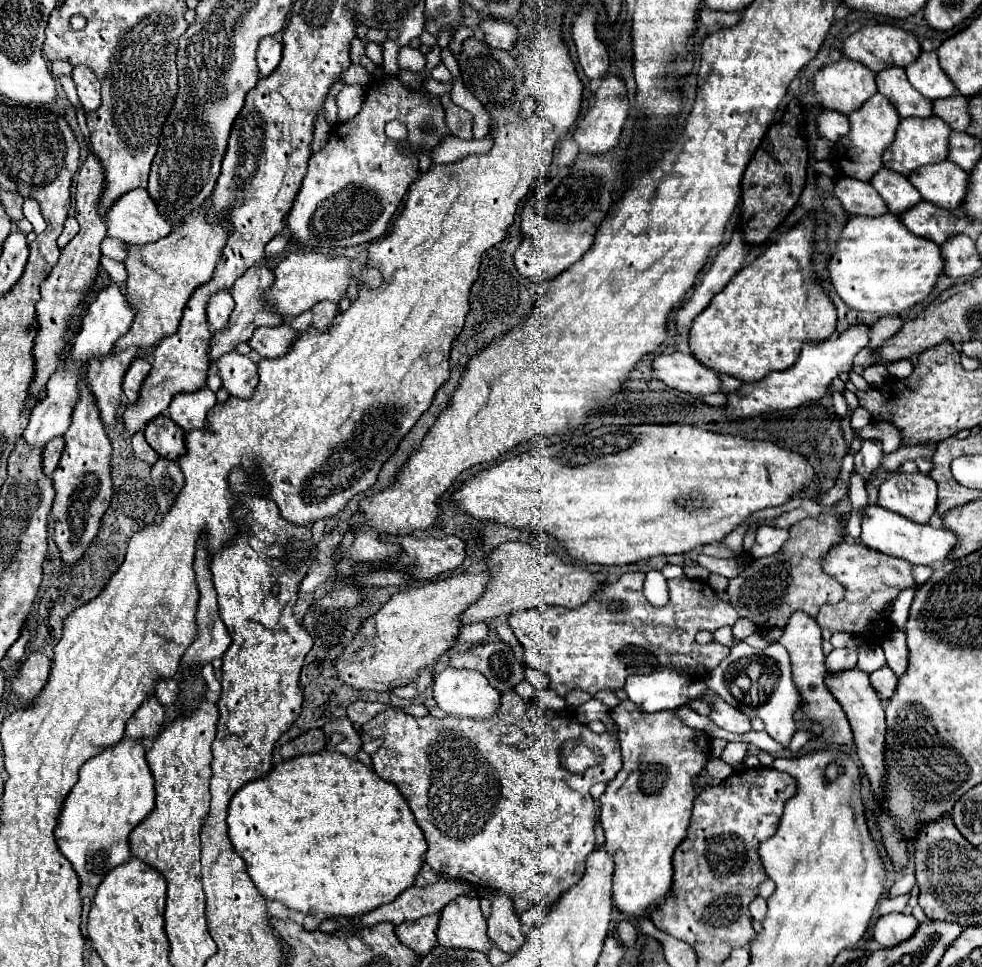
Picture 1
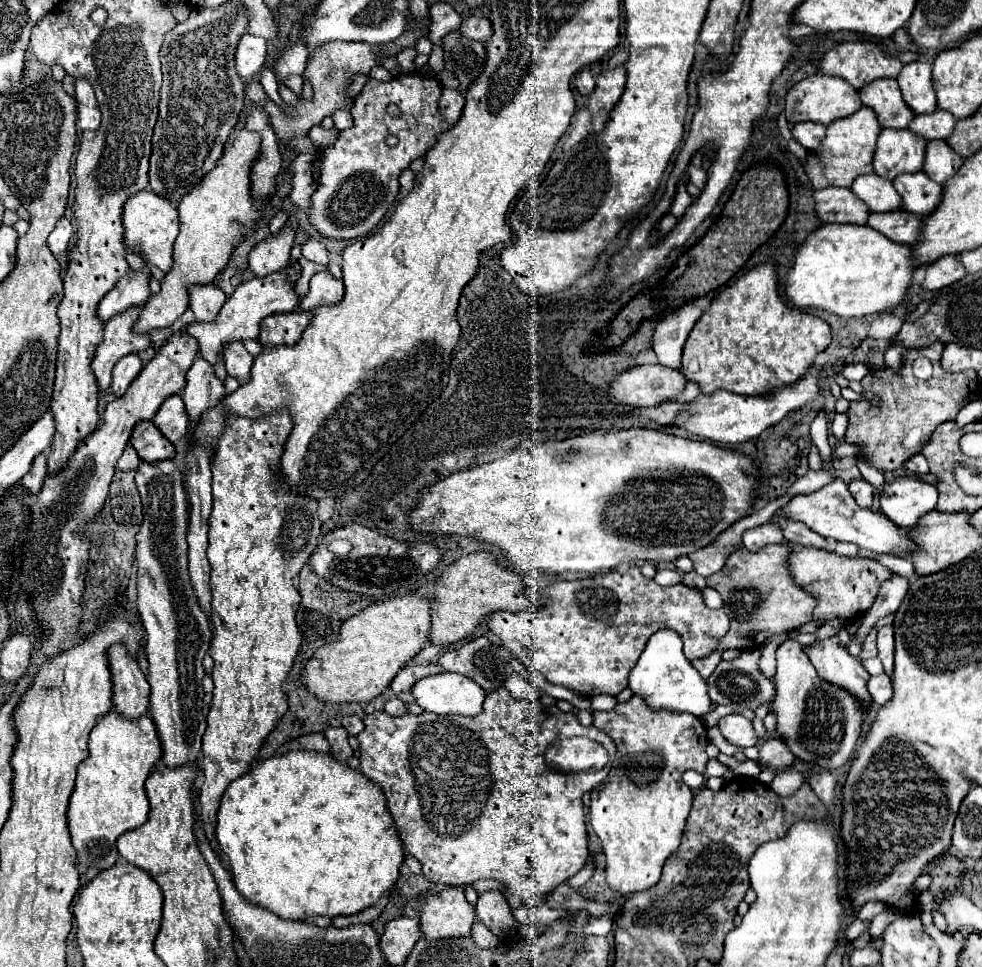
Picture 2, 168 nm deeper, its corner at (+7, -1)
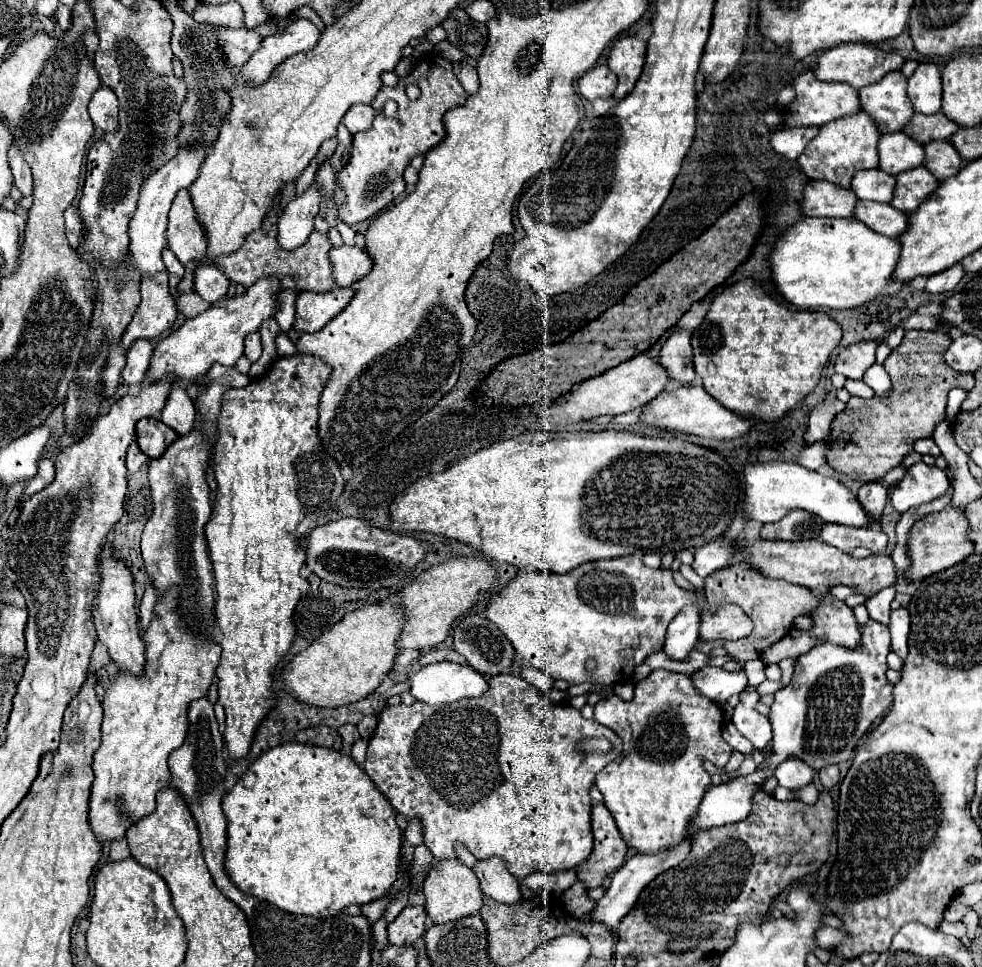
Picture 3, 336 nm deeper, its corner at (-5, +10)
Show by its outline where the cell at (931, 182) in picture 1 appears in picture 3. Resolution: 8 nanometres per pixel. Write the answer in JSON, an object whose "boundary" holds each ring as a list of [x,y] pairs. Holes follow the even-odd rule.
{"boundary":[[[923,165],[915,167],[897,175],[897,185],[891,203],[895,205],[895,209],[905,209],[905,213],[913,213],[919,203],[927,199],[937,187],[939,181]]]}

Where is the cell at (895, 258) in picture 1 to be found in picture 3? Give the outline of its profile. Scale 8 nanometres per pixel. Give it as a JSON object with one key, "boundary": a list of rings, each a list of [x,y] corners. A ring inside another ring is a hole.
{"boundary":[[[801,217],[793,223],[773,245],[769,253],[771,281],[775,289],[797,309],[817,311],[817,309],[853,309],[863,303],[877,299],[879,291],[891,283],[891,273],[899,259],[899,241],[883,237],[871,231],[867,225],[855,219],[821,219],[821,217]]]}

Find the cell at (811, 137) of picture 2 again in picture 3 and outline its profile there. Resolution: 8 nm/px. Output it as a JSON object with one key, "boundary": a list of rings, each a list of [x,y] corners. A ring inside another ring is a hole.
{"boundary":[[[817,127],[783,129],[783,131],[773,133],[769,143],[771,143],[775,153],[779,153],[779,155],[783,155],[787,159],[797,159],[815,133],[817,133]]]}

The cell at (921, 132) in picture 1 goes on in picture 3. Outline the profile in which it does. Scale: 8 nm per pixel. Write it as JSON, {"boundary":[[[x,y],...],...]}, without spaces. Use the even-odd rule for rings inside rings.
{"boundary":[[[905,133],[881,135],[877,151],[879,151],[881,171],[889,175],[897,175],[901,171],[915,169],[917,165],[923,165],[923,159],[925,159],[923,145],[915,143]]]}

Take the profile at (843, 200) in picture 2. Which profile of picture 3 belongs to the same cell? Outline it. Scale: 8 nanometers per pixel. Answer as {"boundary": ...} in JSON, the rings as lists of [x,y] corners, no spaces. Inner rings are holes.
{"boundary":[[[809,181],[803,189],[801,213],[807,217],[853,217],[857,197],[829,181]]]}

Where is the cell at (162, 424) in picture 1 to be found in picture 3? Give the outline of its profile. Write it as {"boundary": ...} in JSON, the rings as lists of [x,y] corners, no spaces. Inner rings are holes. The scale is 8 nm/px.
{"boundary":[[[141,419],[137,423],[137,445],[149,459],[161,457],[175,439],[177,433],[157,419]]]}

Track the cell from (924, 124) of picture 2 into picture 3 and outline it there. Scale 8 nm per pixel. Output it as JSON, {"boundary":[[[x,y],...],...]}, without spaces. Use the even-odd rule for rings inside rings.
{"boundary":[[[915,113],[911,121],[905,125],[903,133],[913,137],[919,145],[927,145],[929,141],[951,137],[957,129],[959,127],[953,121],[949,121],[943,113],[935,113],[935,115]]]}

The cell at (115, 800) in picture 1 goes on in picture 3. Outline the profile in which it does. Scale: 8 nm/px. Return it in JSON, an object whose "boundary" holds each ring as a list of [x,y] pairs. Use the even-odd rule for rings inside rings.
{"boundary":[[[173,587],[165,591],[153,607],[153,619],[149,629],[143,631],[145,641],[145,667],[141,675],[133,675],[129,671],[119,671],[115,681],[105,691],[103,699],[103,725],[101,725],[101,747],[93,759],[95,781],[91,787],[91,809],[89,809],[89,823],[93,833],[101,841],[115,841],[125,837],[125,831],[141,821],[145,815],[155,811],[155,795],[161,787],[167,787],[171,773],[167,767],[167,757],[171,751],[179,749],[187,737],[187,709],[195,699],[207,695],[215,669],[221,659],[221,645],[213,639],[203,637],[201,633],[193,631],[181,617],[179,617],[179,589]]]}

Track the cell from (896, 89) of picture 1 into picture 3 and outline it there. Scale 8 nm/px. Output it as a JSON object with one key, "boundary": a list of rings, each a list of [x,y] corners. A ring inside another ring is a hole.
{"boundary":[[[891,71],[879,83],[867,85],[859,91],[861,111],[865,111],[879,133],[901,131],[913,115],[911,101],[907,97],[907,77],[901,71]]]}

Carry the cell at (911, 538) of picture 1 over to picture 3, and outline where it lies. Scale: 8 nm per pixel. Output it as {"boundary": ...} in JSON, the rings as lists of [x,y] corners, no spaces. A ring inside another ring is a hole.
{"boundary":[[[767,461],[743,467],[745,477],[745,499],[743,513],[749,521],[759,523],[775,523],[783,519],[791,509],[805,509],[809,513],[819,515],[827,523],[853,525],[853,527],[869,527],[873,525],[863,507],[859,505],[855,493],[838,480],[838,474],[828,464],[818,470],[809,470],[797,463],[785,461]]]}

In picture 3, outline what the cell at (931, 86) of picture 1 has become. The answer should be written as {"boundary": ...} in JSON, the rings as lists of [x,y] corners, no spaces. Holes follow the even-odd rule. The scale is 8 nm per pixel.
{"boundary":[[[921,63],[909,79],[909,101],[915,113],[933,115],[941,109],[941,73],[935,63]]]}

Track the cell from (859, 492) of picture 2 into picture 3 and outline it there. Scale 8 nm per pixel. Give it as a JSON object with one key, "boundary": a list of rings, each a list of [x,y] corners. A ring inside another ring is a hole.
{"boundary":[[[869,483],[859,489],[857,499],[861,501],[861,507],[869,513],[869,517],[873,517],[873,521],[879,521],[887,503],[887,489],[881,487],[881,483]]]}

